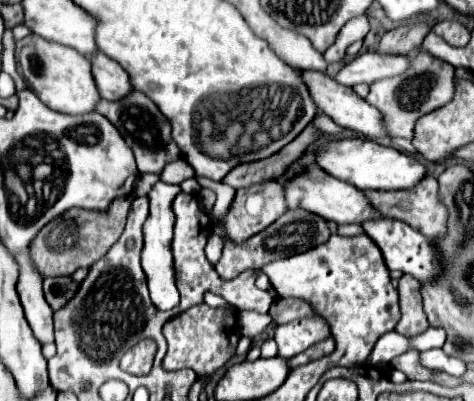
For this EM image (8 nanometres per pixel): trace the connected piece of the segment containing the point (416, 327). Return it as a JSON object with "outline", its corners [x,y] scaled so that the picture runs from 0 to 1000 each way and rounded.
{"outline":[[[852,683],[844,693],[840,728],[844,728],[848,793],[835,808],[835,828],[848,833],[848,838],[857,838],[857,843],[882,838],[882,833],[890,833],[890,828],[899,828],[907,818],[903,793],[895,788],[886,718],[890,718],[890,708],[878,693],[869,693],[861,683]]]}

